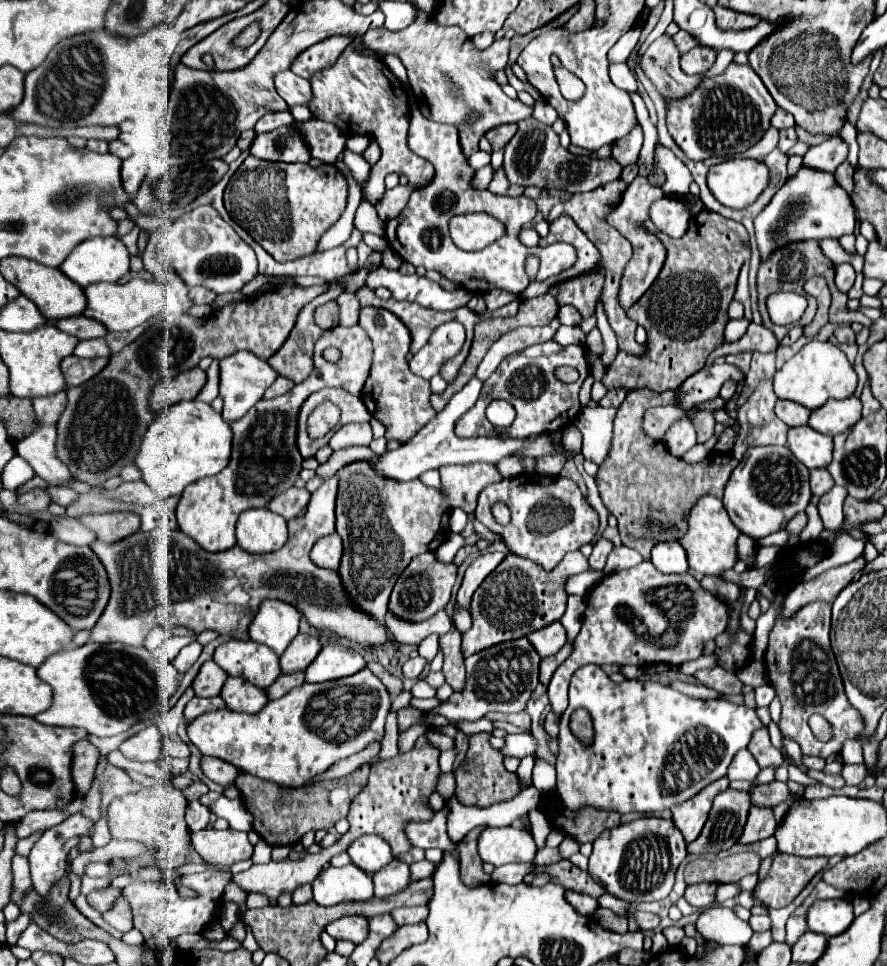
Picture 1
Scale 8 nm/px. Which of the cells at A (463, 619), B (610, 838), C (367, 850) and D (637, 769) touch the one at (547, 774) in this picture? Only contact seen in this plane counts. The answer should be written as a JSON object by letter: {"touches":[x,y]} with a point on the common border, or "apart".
{"A":"apart","B":"apart","C":"apart","D":{"touches":[555,779]}}

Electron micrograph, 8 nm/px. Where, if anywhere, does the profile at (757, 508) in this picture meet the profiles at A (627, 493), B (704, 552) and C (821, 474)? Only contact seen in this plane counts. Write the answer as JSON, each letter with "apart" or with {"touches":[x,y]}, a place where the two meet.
{"A":{"touches":[728,479]},"B":{"touches":[729,517]},"C":{"touches":[809,483]}}

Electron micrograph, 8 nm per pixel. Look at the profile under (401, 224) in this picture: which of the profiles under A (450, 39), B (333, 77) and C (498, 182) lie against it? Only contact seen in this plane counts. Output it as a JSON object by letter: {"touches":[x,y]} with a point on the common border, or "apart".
{"A":{"touches":[444,123]},"B":{"touches":[418,155]},"C":{"touches":[503,195]}}

